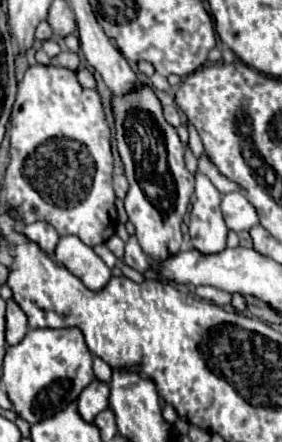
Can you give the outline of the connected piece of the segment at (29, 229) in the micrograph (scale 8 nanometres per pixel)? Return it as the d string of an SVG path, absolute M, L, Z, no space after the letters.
M46 222L18 224L18 232L24 234L30 242L38 244L38 248L40 248L44 254L48 254L48 256L54 254L54 248L56 248L56 244L58 244L58 240L60 240L60 236L56 234L56 230L54 230L50 224L46 224Z

